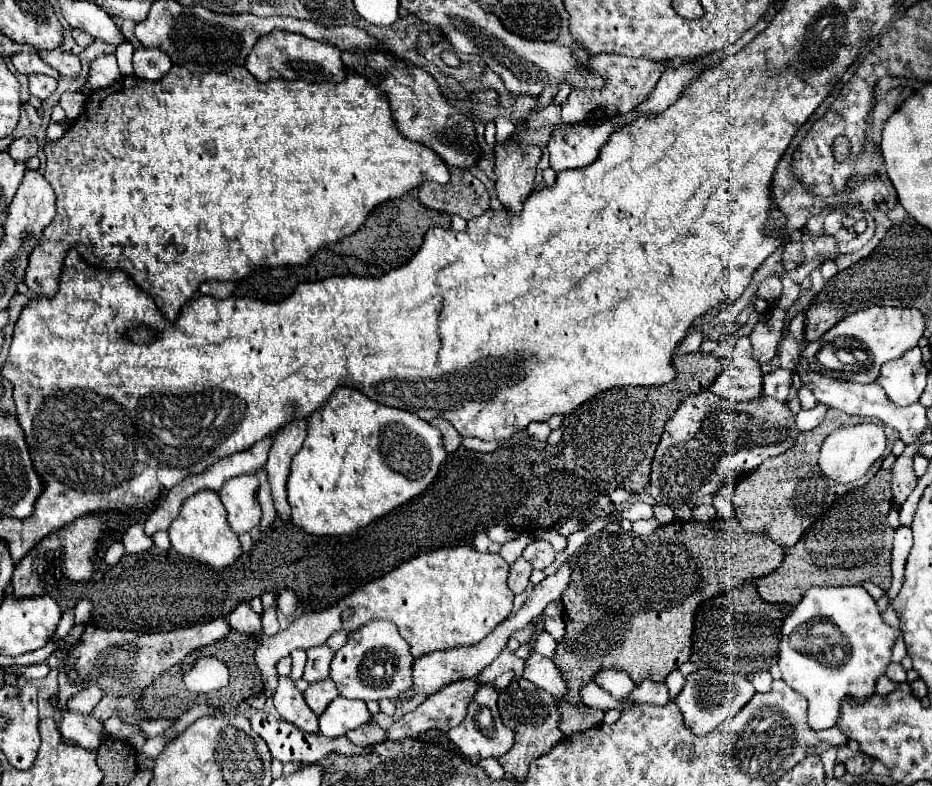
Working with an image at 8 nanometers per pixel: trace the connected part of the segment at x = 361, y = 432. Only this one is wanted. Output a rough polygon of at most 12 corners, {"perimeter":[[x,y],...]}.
{"perimeter":[[337,387],[287,479],[293,523],[351,535],[425,491],[421,417]]}

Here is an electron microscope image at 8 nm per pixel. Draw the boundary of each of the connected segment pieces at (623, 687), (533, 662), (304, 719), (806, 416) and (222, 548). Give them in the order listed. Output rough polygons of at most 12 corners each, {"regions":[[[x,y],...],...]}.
{"regions":[[[597,671],[593,681],[611,697],[625,699],[633,681],[625,671]],[[537,652],[527,659],[525,679],[555,703],[569,693],[557,667]],[[289,677],[273,693],[281,719],[301,731],[319,731],[303,693]],[[825,405],[799,411],[797,429],[811,431],[823,421]],[[219,493],[183,501],[169,529],[175,551],[207,565],[231,565],[241,543]]]}

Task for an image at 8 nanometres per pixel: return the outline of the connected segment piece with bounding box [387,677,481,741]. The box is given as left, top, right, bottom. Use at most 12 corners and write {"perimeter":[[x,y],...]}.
{"perimeter":[[479,677],[451,683],[397,719],[387,737],[459,725]]}

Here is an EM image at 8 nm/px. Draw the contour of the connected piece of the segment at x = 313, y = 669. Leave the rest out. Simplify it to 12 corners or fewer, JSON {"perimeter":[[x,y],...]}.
{"perimeter":[[327,645],[307,649],[303,679],[317,683],[329,677],[333,651]]}

